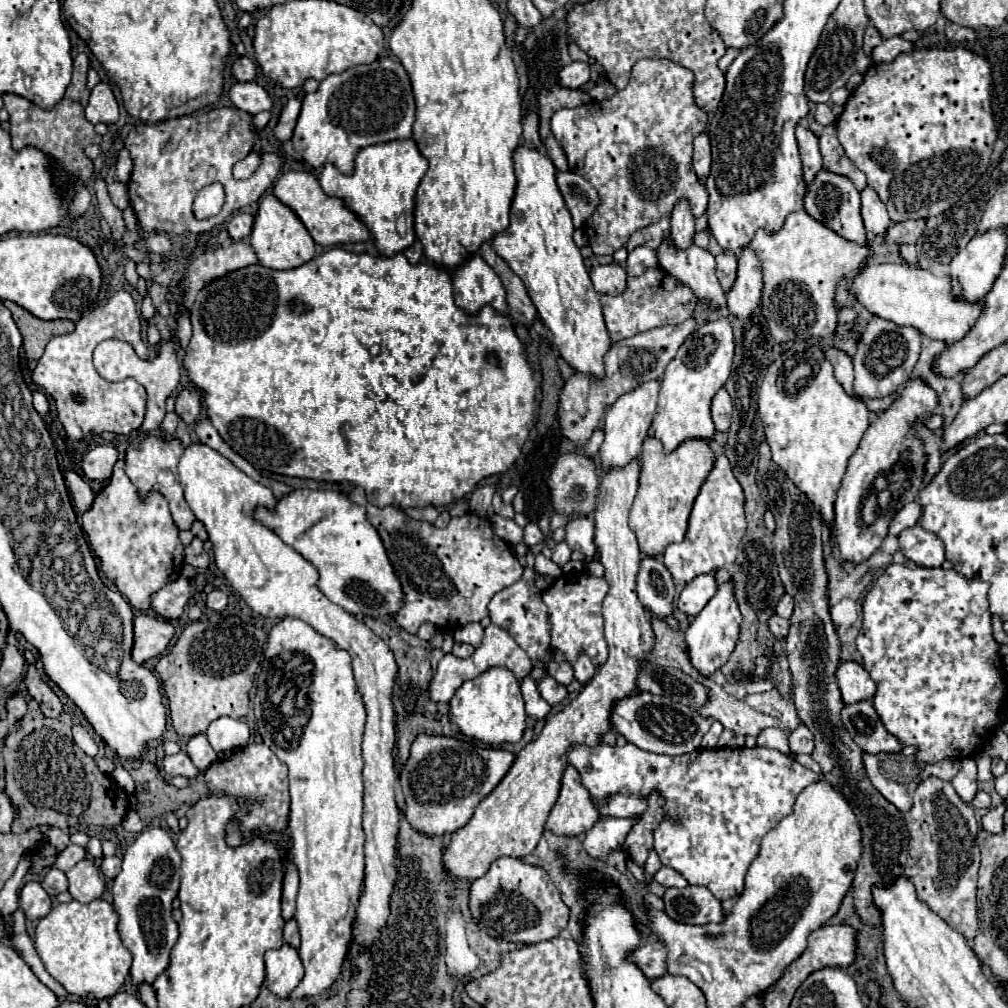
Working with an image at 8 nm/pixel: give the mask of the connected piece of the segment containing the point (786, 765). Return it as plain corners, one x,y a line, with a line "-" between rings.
600,743
598,747
582,747
576,745
568,753
570,763
578,769
584,787
590,791
594,803
600,797
610,793
640,793
648,795
652,789
660,789
666,799
666,815
674,819
664,819
660,827
654,831
654,849
660,855
664,865
670,865
678,873
682,873
690,885
704,885
712,891
712,895
720,901
740,895
744,889
744,877
758,855
760,839
776,827
778,821
792,813
796,797
812,783
820,781
822,775
812,773
810,769
802,767
798,761
792,761
780,751
766,749
766,747
740,747
740,749
694,749
692,753
670,757
670,755
656,755
644,749
638,749
632,743
624,747
608,747

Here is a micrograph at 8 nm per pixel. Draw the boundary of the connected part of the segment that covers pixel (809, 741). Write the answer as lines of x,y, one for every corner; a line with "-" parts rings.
798,725
794,731
788,733
788,745
790,745
790,751
794,753
812,753
814,751
812,733
804,725

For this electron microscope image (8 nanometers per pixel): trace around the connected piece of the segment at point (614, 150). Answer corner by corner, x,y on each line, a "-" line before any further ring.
640,59
632,69
630,83
608,101
560,109
552,115
552,133
568,157
570,171
580,173
600,193
600,205
584,225
594,255
612,255
626,247
634,231
668,217
682,199
688,199
696,219
706,211
708,193
692,169
692,141
696,135
704,133
708,115
694,103
692,85
694,75
682,65
668,59

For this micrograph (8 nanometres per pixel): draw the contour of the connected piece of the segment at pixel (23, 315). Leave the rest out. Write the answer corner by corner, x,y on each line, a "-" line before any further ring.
4,301
4,305
12,311
12,317
24,337
22,345
26,351
28,359
38,361
44,353
46,343
56,337
56,335
66,335
74,331
74,323
72,321
44,321
34,317
32,313
28,313
24,307
12,303
12,301

